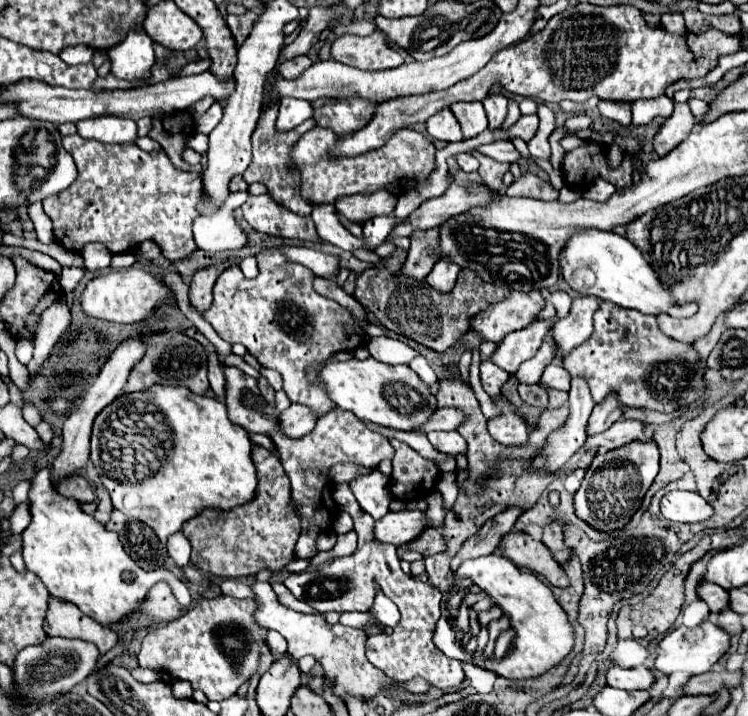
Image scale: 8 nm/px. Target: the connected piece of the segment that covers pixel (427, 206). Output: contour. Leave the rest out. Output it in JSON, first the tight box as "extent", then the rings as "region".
{"extent":[389,185,491,239],"region":[[[451,185],[441,197],[423,201],[405,221],[397,223],[389,233],[389,239],[411,235],[411,231],[433,229],[445,223],[449,217],[467,211],[475,205],[485,205],[491,199],[489,187],[479,187],[477,191],[467,191],[465,187]]]}

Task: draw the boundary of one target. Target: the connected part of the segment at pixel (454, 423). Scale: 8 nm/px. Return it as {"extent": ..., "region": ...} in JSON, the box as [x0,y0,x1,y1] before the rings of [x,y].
{"extent":[421,409,463,435],"region":[[[437,409],[429,417],[429,423],[425,423],[425,427],[421,427],[421,433],[427,435],[429,431],[435,431],[435,429],[451,431],[451,429],[457,429],[461,425],[461,421],[463,421],[461,411],[455,411],[455,409]]]}

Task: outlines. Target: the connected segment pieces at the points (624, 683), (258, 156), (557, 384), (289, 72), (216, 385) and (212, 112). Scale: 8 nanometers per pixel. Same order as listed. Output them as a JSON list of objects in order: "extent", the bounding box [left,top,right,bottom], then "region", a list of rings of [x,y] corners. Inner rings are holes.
[{"extent":[605,665,653,689],"region":[[[611,665],[605,671],[605,679],[609,687],[617,687],[617,689],[649,689],[653,683],[653,673],[647,667],[633,667],[633,669],[621,669],[617,665]]]},{"extent":[245,103,317,215],"region":[[[265,103],[261,107],[261,115],[257,121],[257,127],[251,135],[251,143],[253,143],[253,161],[245,171],[245,181],[247,183],[261,183],[267,187],[267,195],[271,195],[273,199],[277,199],[277,203],[281,203],[283,207],[287,207],[289,211],[297,213],[297,215],[311,215],[311,203],[307,203],[301,195],[299,195],[299,179],[297,173],[289,171],[289,147],[309,129],[313,129],[317,125],[317,121],[311,117],[305,123],[301,123],[299,127],[295,127],[293,131],[277,131],[275,127],[275,119],[277,119],[277,103]]]},{"extent":[543,363,569,391],"region":[[[551,363],[545,367],[545,373],[543,373],[543,385],[547,387],[553,387],[553,389],[563,389],[563,391],[569,391],[569,373],[559,365],[559,363]]]},{"extent":[279,55,311,79],"region":[[[299,55],[297,59],[287,59],[279,65],[279,71],[285,79],[295,79],[301,75],[301,71],[305,71],[305,67],[311,65],[311,59],[307,55]]]},{"extent":[209,353,225,395],"region":[[[209,353],[209,383],[215,395],[225,395],[225,377],[219,369],[217,353]]]},{"extent":[195,103,223,135],"region":[[[213,103],[207,109],[207,113],[195,121],[195,131],[201,131],[201,133],[209,135],[217,127],[217,123],[221,121],[221,117],[223,117],[223,107],[219,103]]]}]

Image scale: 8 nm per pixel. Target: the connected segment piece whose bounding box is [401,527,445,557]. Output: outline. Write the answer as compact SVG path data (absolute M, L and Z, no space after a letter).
M427 527L417 539L413 539L413 543L405 543L405 547L401 547L403 551L419 551L423 557L433 555L437 551L445 551L445 543L441 533L435 527Z

